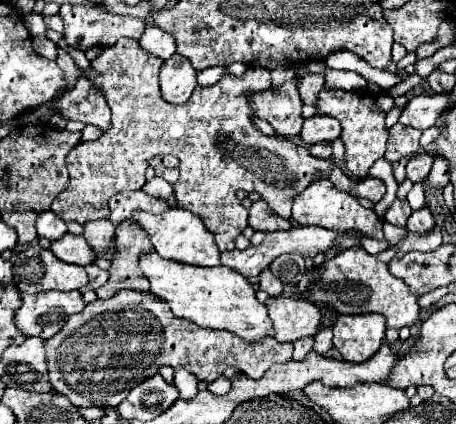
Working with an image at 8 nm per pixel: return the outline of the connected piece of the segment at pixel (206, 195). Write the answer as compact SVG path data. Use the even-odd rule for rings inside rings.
M119 38L119 42L115 46L105 48L103 54L91 62L91 70L77 68L75 60L63 48L59 48L57 64L59 64L59 68L63 68L63 78L65 78L65 88L63 88L63 92L59 92L57 98L61 98L65 92L69 92L75 86L75 80L89 78L91 86L105 96L105 100L111 108L111 128L105 130L99 140L79 142L67 154L69 184L51 204L51 210L63 220L75 220L79 224L85 224L87 220L107 218L109 216L107 200L115 192L121 192L121 190L139 190L143 186L143 178L145 178L149 160L155 156L165 156L165 154L173 154L179 158L180 177L173 185L177 204L203 218L205 226L215 234L219 250L223 250L223 252L235 248L235 238L247 226L247 210L243 208L241 200L235 196L235 192L239 188L257 190L261 194L261 198L269 202L273 212L277 212L281 218L287 218L287 220L291 218L293 196L297 196L301 190L307 188L307 184L311 184L313 180L319 180L319 178L329 178L335 184L335 188L339 188L343 192L351 192L357 198L367 198L371 202L379 202L385 194L383 180L377 180L377 178L351 180L349 176L343 174L343 170L333 160L313 158L307 152L307 148L297 146L283 138L269 138L255 128L249 96L271 88L271 76L269 76L267 68L247 68L243 76L225 74L213 86L197 86L185 104L175 106L175 104L167 104L159 92L157 74L161 68L161 58L155 58L155 56L143 52L133 38Z

